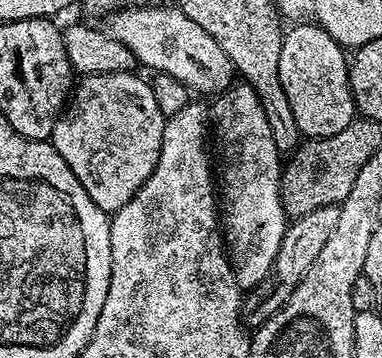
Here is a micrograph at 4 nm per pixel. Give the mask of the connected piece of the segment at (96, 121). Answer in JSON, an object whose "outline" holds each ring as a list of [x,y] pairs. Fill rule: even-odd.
{"outline":[[[122,72],[121,74],[97,74],[84,76],[74,85],[69,97],[69,103],[64,107],[63,115],[55,123],[55,129],[50,143],[69,162],[69,170],[77,174],[77,182],[85,186],[89,198],[97,202],[101,211],[113,214],[153,174],[157,166],[157,158],[161,154],[163,135],[167,125],[161,109],[153,98],[153,90],[146,79],[142,80],[135,72]]]}

